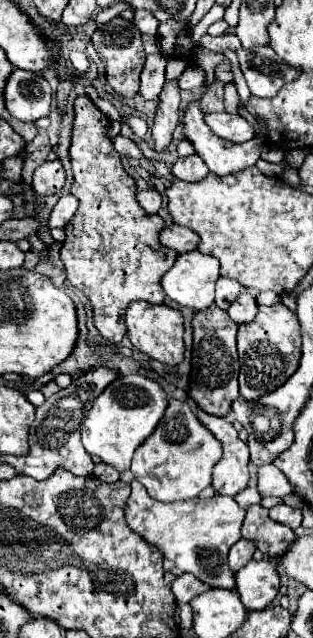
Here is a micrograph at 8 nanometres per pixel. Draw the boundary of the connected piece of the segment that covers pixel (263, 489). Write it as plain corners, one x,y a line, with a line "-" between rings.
263,465
259,467
259,483
257,489
261,497
287,497
293,493
287,477
275,467
275,465

